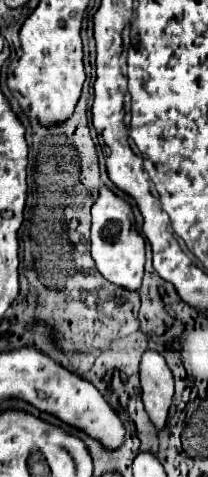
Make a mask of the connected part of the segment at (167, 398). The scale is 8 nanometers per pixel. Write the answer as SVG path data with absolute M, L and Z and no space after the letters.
M146 349L140 361L140 385L142 401L152 423L162 429L168 417L168 407L174 395L174 377L168 369L162 353Z

